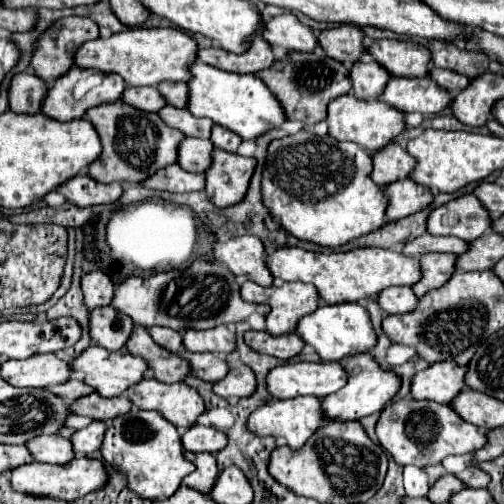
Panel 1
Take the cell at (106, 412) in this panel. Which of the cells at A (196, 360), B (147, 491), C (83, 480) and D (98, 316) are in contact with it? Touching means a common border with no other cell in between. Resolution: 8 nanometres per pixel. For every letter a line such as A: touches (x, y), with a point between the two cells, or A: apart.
A: apart
B: touches (121, 415)
C: apart
D: apart

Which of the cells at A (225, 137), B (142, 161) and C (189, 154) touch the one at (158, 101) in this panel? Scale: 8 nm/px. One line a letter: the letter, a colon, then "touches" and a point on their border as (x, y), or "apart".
A: apart
B: touches (138, 107)
C: apart

